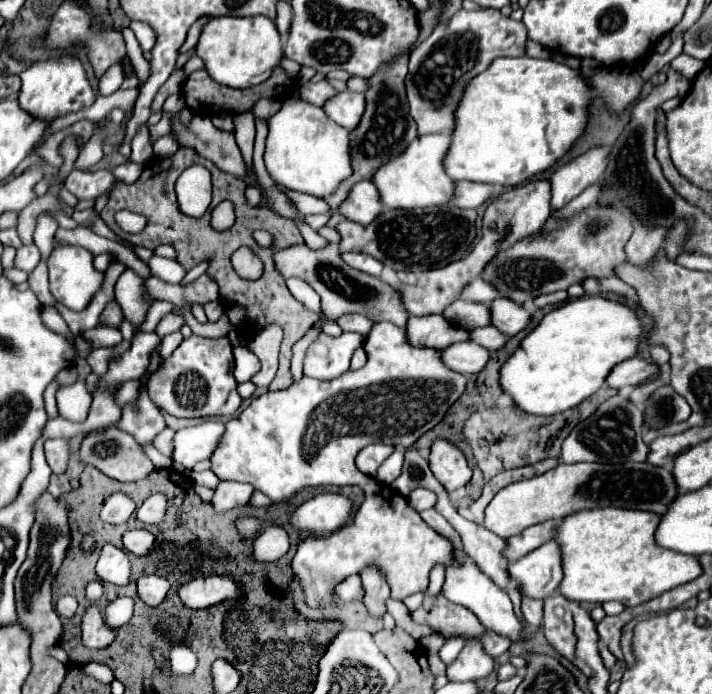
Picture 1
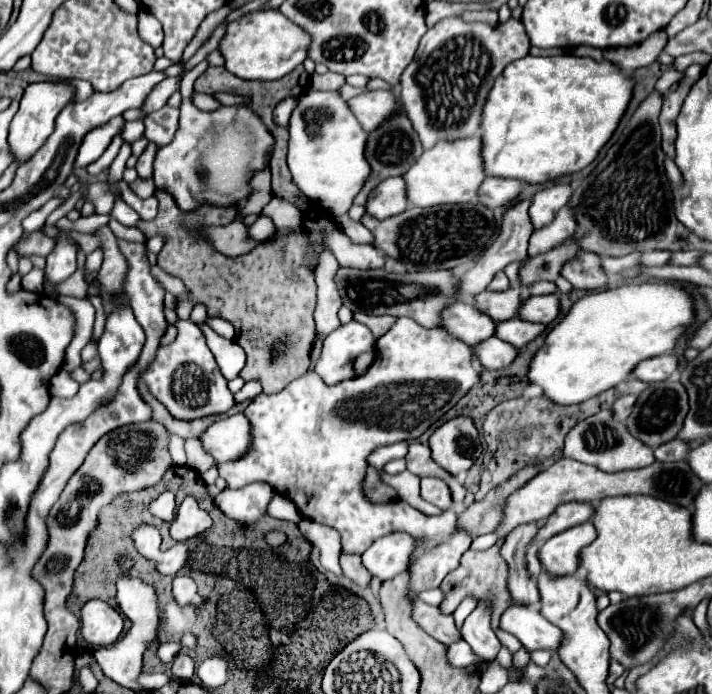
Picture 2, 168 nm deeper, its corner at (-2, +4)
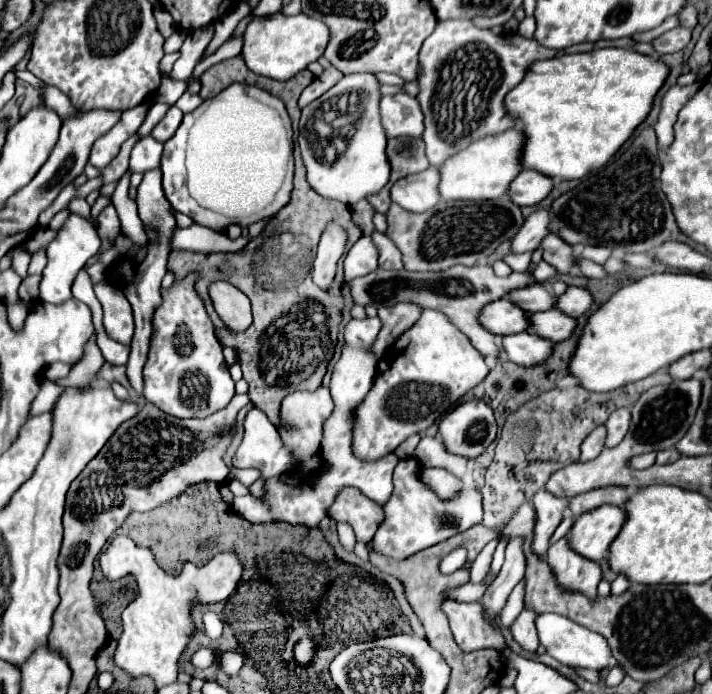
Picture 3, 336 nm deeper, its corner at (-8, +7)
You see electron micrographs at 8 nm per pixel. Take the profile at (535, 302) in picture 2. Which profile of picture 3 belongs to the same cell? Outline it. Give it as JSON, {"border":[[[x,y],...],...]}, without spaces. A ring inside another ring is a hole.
{"border":[[[570,286],[566,290],[566,294],[558,298],[556,308],[560,308],[562,312],[566,312],[572,318],[580,318],[582,314],[586,314],[592,308],[592,304],[594,304],[594,296],[586,288]]]}

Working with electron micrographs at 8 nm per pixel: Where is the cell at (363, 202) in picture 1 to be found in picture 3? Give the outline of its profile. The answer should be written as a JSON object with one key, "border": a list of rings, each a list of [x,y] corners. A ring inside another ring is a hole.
{"border":[[[428,168],[420,174],[406,176],[404,180],[398,180],[390,194],[396,204],[410,212],[424,212],[440,202],[440,192],[438,192],[438,182],[440,182],[440,172],[438,168]]]}

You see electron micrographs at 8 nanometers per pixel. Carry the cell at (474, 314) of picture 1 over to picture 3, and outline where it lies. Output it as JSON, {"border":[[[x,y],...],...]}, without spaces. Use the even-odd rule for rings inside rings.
{"border":[[[530,284],[524,286],[520,290],[510,292],[508,300],[516,302],[522,310],[534,314],[534,312],[542,312],[542,310],[550,310],[556,306],[556,296],[550,294],[542,284]]]}

